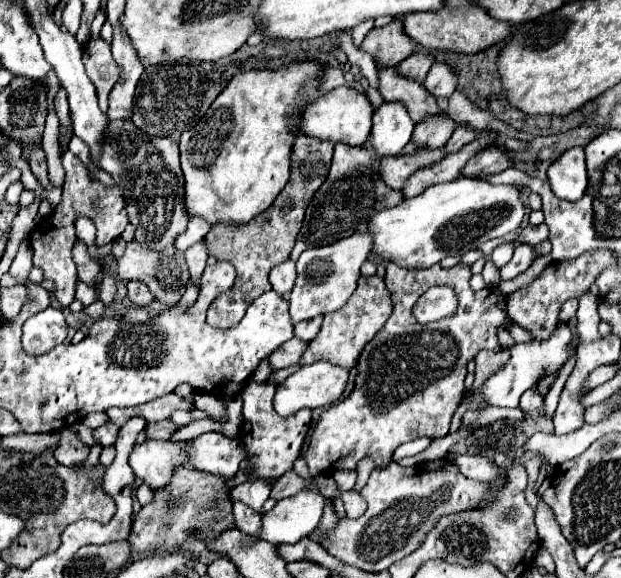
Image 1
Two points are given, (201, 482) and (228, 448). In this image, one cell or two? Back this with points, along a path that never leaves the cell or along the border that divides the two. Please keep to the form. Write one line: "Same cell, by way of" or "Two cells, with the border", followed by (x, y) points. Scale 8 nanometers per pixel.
Two cells, with the border (154, 491), (167, 487), (180, 467), (219, 475), (226, 480)

